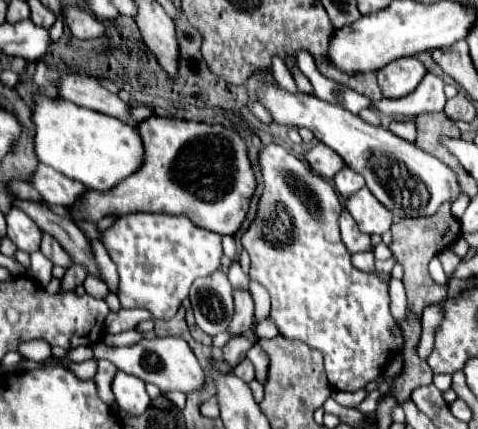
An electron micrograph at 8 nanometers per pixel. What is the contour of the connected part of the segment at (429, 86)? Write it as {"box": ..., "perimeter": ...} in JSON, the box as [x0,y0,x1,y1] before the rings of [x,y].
{"box":[374,72,446,118],"perimeter":[[[428,72],[412,94],[408,94],[404,98],[396,98],[396,100],[382,98],[374,106],[390,118],[394,118],[394,116],[414,118],[422,112],[440,112],[444,108],[444,104],[446,104],[444,82],[436,74]]]}

